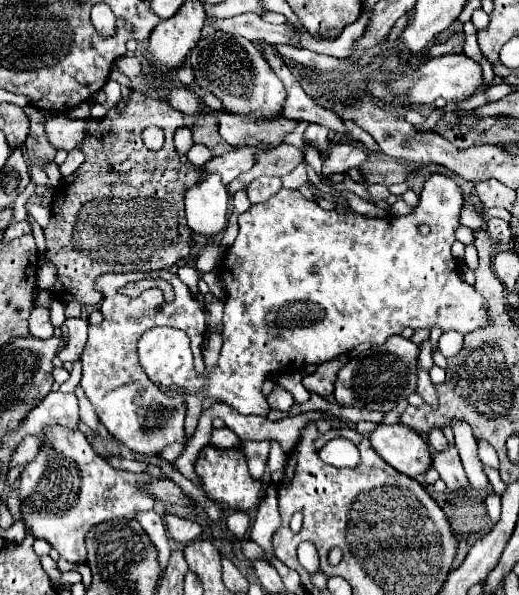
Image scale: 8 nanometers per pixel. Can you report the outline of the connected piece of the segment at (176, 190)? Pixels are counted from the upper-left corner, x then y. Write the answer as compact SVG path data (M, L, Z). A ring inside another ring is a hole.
M132 91L126 103L124 113L116 113L116 107L104 117L104 121L120 121L120 131L94 133L88 131L80 149L86 155L86 161L80 169L64 177L52 195L52 217L44 227L48 259L56 267L56 283L50 289L52 299L60 303L76 301L80 305L100 305L100 293L94 289L94 281L102 273L128 273L128 271L158 271L172 267L178 259L190 255L192 233L184 217L184 193L192 187L200 175L202 167L192 165L184 155L174 151L174 131L182 115L172 109L166 101L148 99L146 95ZM150 119L166 119L166 143L160 151L150 151L142 143L142 129Z

